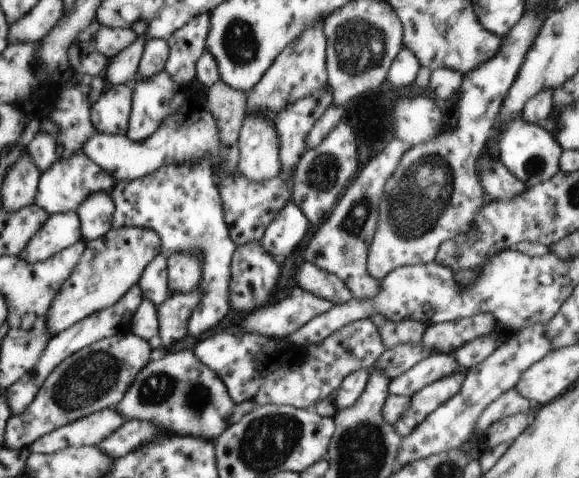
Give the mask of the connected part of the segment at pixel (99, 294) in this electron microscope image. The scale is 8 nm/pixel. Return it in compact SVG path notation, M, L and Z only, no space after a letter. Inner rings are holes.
M114 226L107 235L89 243L89 252L81 260L81 268L73 273L73 280L64 284L61 296L53 300L48 312L48 329L53 335L77 324L94 312L113 306L132 286L138 284L145 267L161 254L162 242L151 229Z

